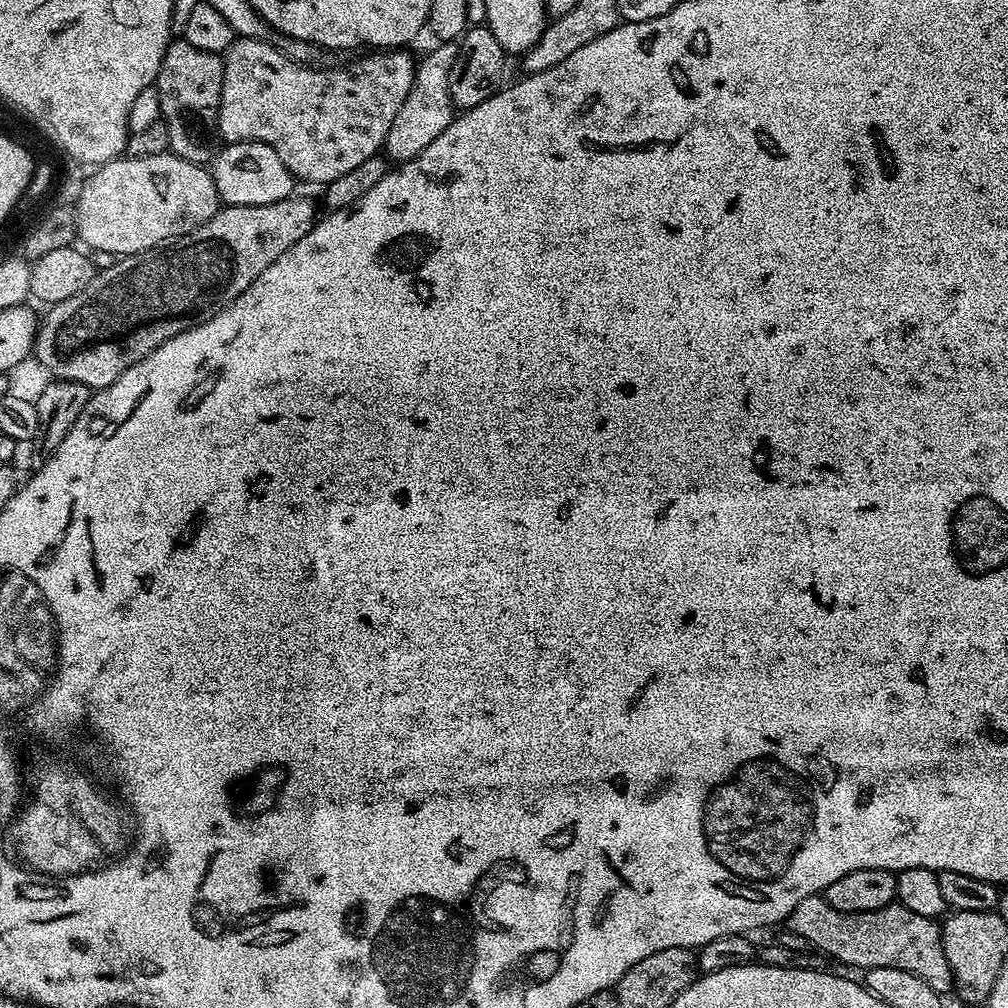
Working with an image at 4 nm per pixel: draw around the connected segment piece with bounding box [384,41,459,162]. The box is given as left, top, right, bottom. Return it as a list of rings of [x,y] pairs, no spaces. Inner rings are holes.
[[[443,41],[435,46],[432,52],[419,59],[410,93],[399,107],[387,132],[384,150],[391,161],[407,162],[415,159],[424,152],[426,146],[432,144],[434,138],[441,136],[442,130],[454,119],[449,80],[459,45],[453,41]]]

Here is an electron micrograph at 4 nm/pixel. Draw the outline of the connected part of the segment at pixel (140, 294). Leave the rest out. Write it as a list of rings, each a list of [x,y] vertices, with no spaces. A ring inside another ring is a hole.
[[[299,194],[262,206],[230,204],[184,236],[161,244],[159,248],[117,259],[112,268],[97,271],[92,281],[102,288],[100,284],[110,284],[110,276],[128,272],[128,310],[134,310],[144,320],[174,320],[136,334],[132,342],[142,344],[132,344],[134,350],[130,350],[130,354],[140,354],[146,348],[156,348],[162,338],[174,338],[174,330],[182,326],[193,328],[225,308],[251,286],[270,262],[278,262],[298,238],[306,238],[317,219],[315,202]],[[216,256],[224,256],[224,261],[212,264]]]

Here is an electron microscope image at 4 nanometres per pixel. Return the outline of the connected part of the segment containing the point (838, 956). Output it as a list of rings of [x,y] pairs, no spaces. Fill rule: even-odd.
[[[823,895],[811,896],[798,902],[786,924],[806,943],[813,944],[808,946],[817,953],[825,957],[833,956],[840,964],[849,964],[859,970],[894,966],[910,974],[918,974],[918,978],[925,980],[938,993],[948,994],[953,991],[952,970],[950,962],[946,962],[942,946],[941,925],[922,914],[914,914],[914,910],[906,910],[906,906],[898,902],[873,912],[843,912],[834,910],[834,906],[830,906]]]

